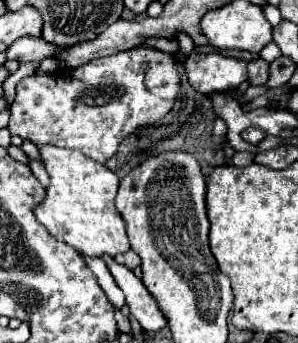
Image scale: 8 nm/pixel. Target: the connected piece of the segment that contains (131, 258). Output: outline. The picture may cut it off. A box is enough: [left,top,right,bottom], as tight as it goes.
[115,251,141,271]

